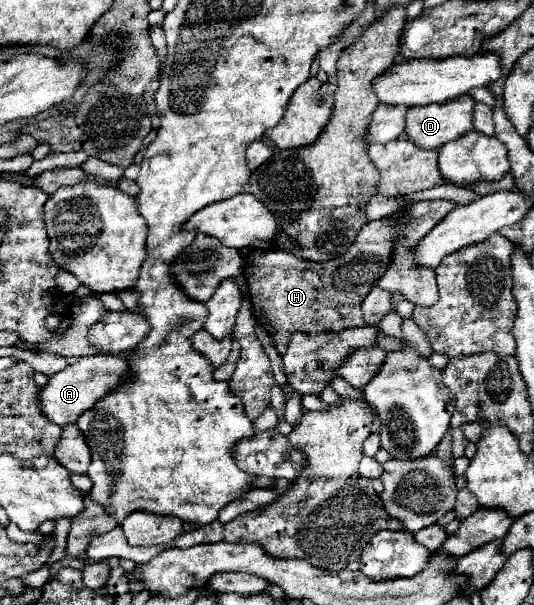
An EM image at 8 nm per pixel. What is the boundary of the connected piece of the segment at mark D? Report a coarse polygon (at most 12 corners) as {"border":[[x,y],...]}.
{"border":[[474,100],[408,108],[406,136],[424,150],[472,130]]}

